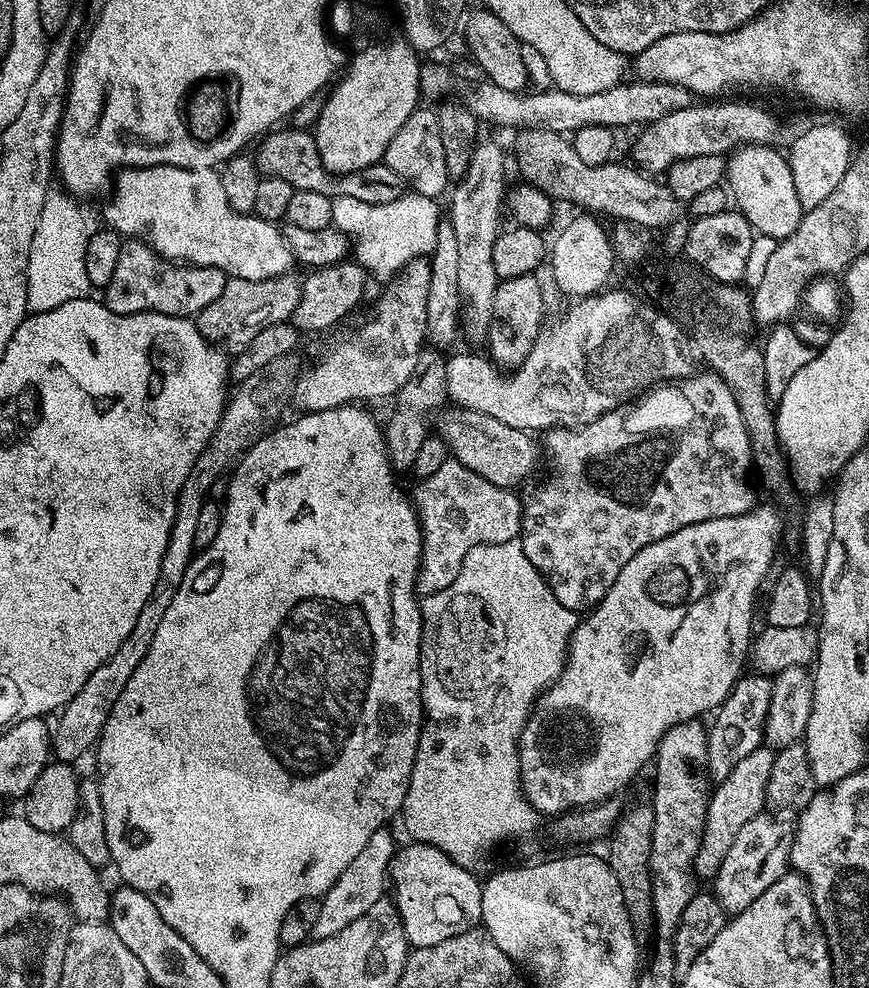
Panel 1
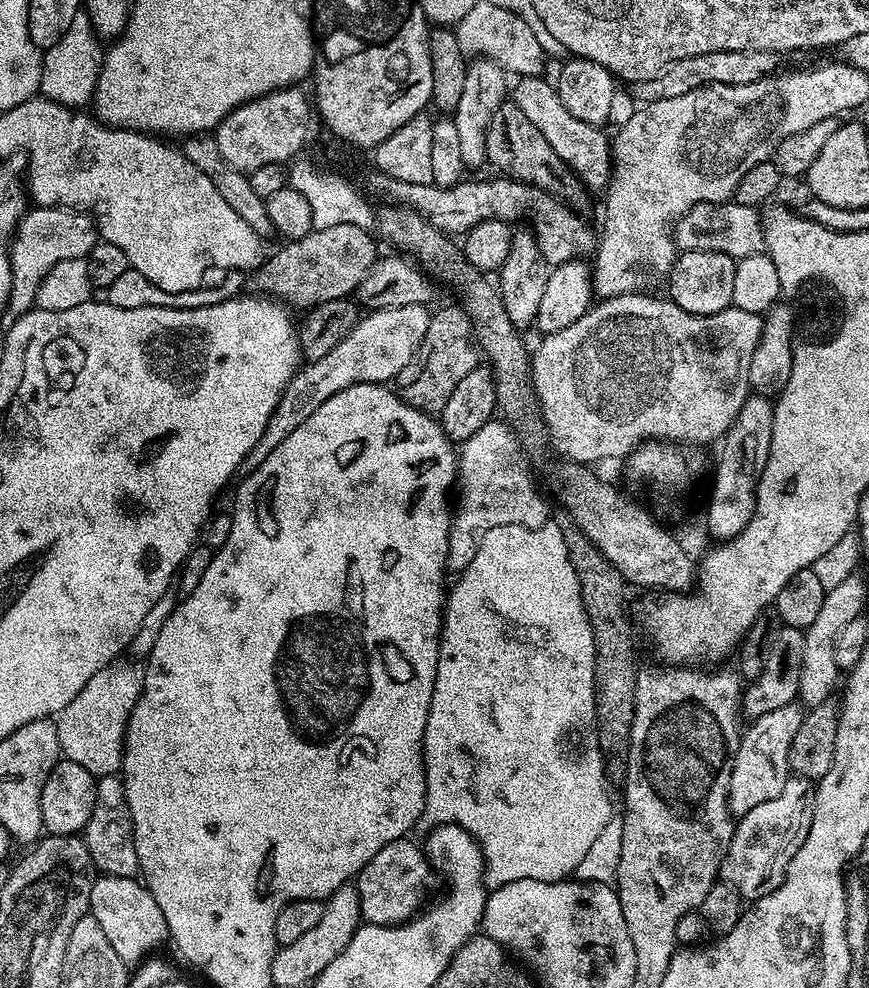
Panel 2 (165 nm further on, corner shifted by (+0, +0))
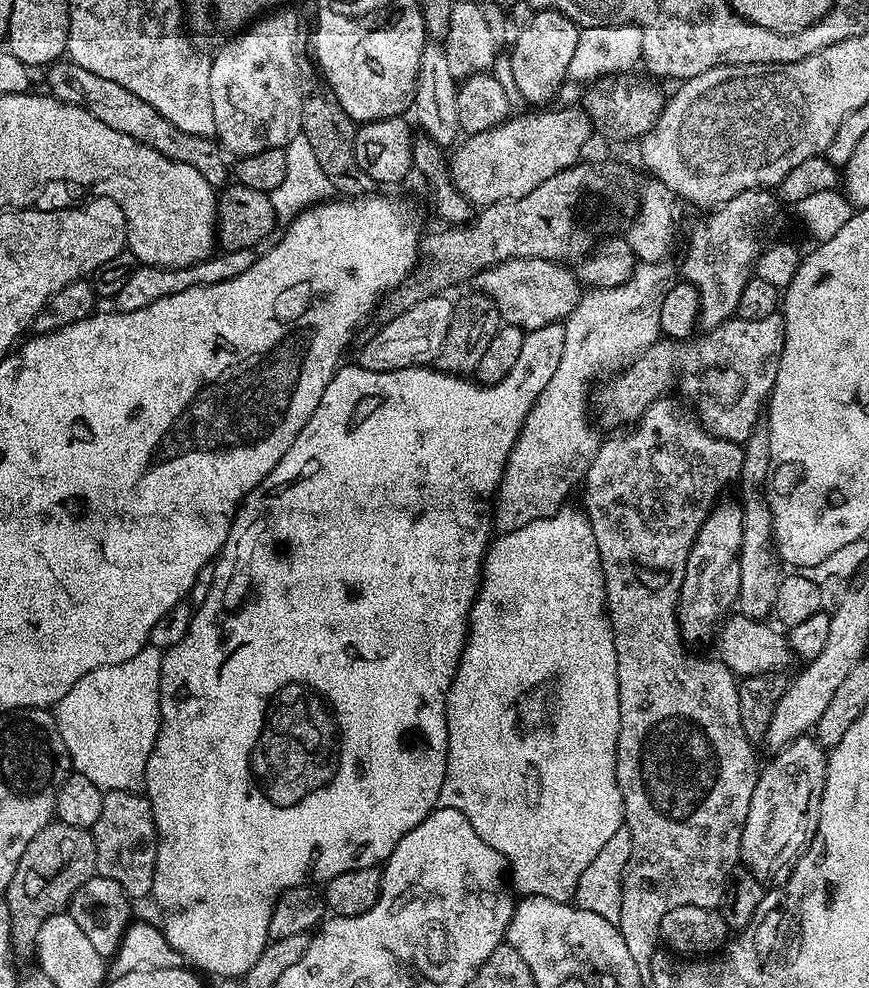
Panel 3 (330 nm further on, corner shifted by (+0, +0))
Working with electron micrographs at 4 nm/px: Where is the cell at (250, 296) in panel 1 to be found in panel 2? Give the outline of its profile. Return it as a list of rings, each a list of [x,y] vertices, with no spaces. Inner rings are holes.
[[[339,224],[315,229],[300,240],[289,240],[283,245],[285,248],[278,249],[269,260],[267,257],[251,273],[251,291],[275,298],[292,310],[311,310],[322,302],[351,297],[378,259],[371,235],[367,228]]]

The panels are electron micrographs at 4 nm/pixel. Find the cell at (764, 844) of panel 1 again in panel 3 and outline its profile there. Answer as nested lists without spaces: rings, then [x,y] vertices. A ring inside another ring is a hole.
[[[808,734],[799,736],[771,758],[765,768],[763,765],[759,769],[756,778],[750,814],[746,814],[742,830],[740,858],[743,867],[760,884],[783,886],[816,832],[828,758],[825,749]]]

